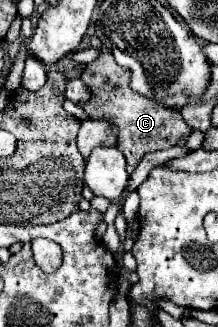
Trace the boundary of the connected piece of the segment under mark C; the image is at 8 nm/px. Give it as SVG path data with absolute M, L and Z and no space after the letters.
M104 52L100 58L90 62L80 74L80 78L92 90L92 98L84 106L86 114L90 118L106 118L118 126L116 146L124 152L128 174L134 172L144 154L152 150L166 150L174 146L180 138L188 138L188 134L192 132L192 126L184 122L178 110L156 104L156 100L140 96L138 92L128 88L128 72L114 62L114 56L110 52Z

